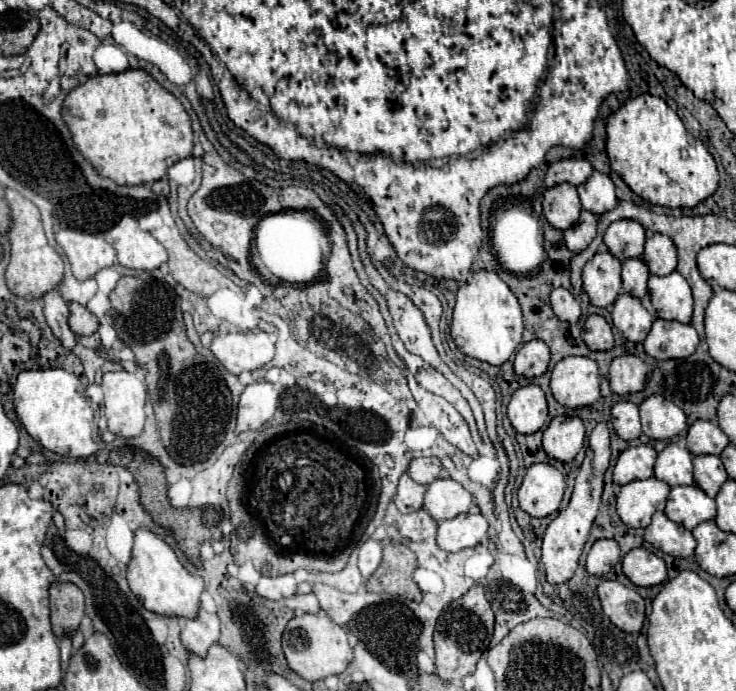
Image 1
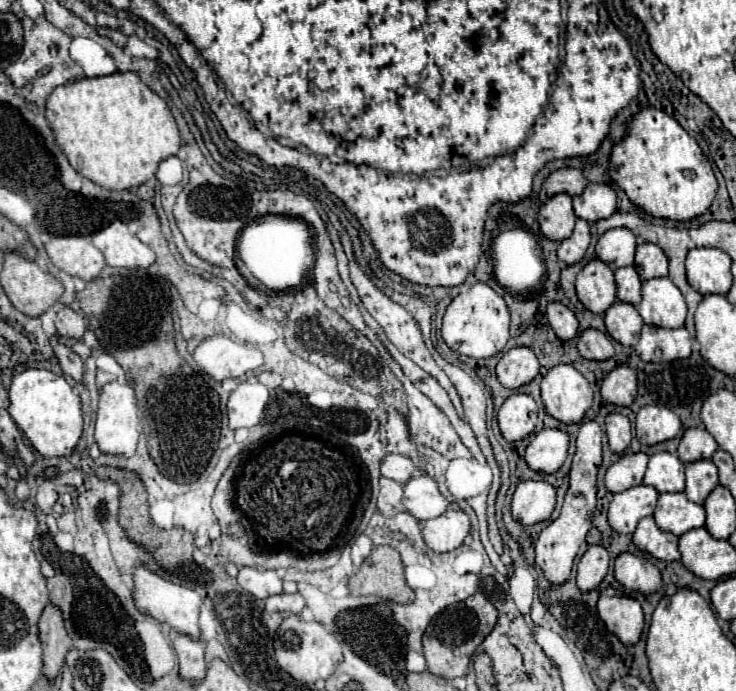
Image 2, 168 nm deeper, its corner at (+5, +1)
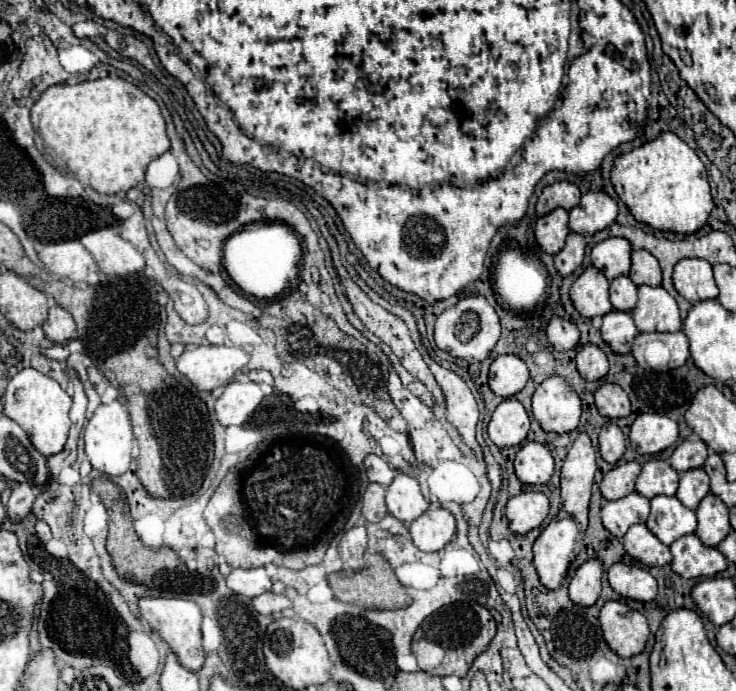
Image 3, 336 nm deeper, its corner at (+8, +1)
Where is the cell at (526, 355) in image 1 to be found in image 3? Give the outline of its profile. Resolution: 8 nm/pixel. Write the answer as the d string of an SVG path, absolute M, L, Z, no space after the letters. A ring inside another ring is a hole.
M499 355L489 369L489 387L499 397L519 393L529 381L529 369L517 355Z

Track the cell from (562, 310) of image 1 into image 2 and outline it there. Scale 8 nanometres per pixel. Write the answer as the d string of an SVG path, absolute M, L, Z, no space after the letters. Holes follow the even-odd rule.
M550 303L546 315L548 315L548 321L550 321L558 339L570 341L578 333L578 319L562 303Z

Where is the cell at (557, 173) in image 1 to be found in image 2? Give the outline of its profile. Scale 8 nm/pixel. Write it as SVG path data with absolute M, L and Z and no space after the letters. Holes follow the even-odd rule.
M558 169L554 171L544 183L542 183L542 189L540 189L540 201L546 203L550 197L558 195L558 193L566 193L570 197L574 195L582 195L584 187L588 185L588 181L584 179L584 175L578 171L578 169Z

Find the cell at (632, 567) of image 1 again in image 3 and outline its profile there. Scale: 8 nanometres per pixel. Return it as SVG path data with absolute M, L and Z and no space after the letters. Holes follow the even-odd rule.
M615 563L607 571L611 587L623 595L637 601L651 601L657 595L657 581L655 577L641 565L627 565Z

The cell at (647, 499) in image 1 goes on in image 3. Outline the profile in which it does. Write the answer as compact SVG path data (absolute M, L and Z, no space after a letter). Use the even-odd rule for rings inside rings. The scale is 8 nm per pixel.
M639 493L625 495L623 499L617 501L607 501L601 509L603 525L615 537L623 537L627 529L635 523L645 523L647 515L649 515L649 499Z

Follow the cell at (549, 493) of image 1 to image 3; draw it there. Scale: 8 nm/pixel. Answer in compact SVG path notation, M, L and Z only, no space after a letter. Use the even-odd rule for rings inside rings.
M523 491L511 497L505 505L505 515L509 519L509 529L517 535L539 527L549 513L549 499L541 491Z

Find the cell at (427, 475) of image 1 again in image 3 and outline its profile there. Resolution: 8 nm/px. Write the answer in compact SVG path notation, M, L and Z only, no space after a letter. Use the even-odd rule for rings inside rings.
M369 455L369 457L365 459L365 467L367 467L369 481L381 483L381 485L385 485L385 487L387 487L387 485L395 479L395 475L397 475L397 471L395 471L393 467L389 467L389 463L387 463L383 457L379 457L379 455Z

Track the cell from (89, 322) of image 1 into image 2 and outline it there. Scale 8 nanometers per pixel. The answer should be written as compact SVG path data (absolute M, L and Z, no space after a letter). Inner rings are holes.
M62 307L56 315L56 329L60 337L74 337L80 339L86 331L84 327L84 315L70 309L70 307Z

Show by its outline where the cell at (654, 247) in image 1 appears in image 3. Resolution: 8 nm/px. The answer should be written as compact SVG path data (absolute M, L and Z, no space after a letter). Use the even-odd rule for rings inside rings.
M635 249L631 253L631 281L635 285L661 285L661 267L659 261L645 249Z

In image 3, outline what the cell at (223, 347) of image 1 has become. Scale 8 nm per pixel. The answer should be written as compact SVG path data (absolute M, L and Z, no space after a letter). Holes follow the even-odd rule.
M193 345L177 359L177 369L203 391L227 385L237 371L243 371L249 355L241 347L225 345Z

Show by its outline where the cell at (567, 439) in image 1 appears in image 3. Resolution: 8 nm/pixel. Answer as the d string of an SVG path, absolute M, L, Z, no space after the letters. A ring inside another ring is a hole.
M531 441L525 443L515 457L515 473L527 485L547 483L553 475L555 459L545 443Z

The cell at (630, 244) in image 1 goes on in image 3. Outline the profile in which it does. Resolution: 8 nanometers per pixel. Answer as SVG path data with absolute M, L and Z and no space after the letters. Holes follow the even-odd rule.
M609 237L591 249L593 265L599 271L603 271L603 275L609 281L629 273L629 265L631 265L629 255L631 255L631 243L623 237Z

